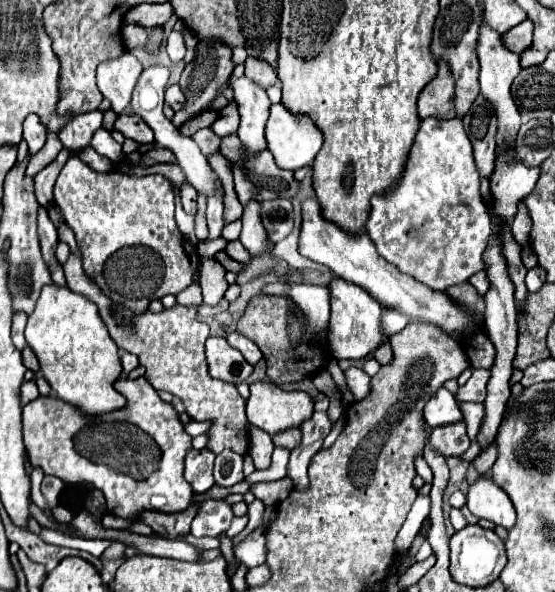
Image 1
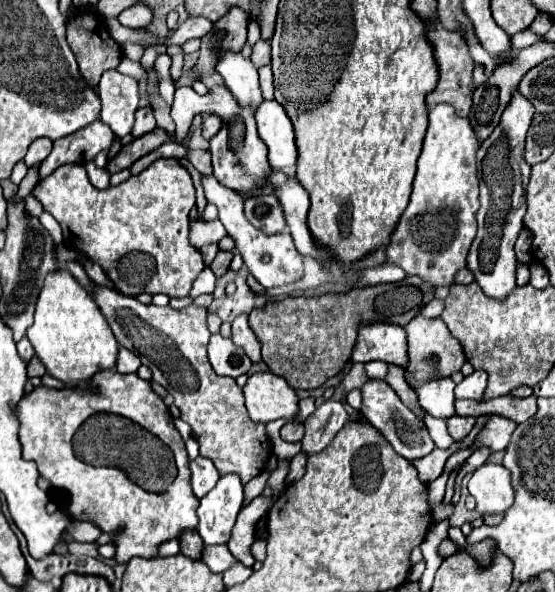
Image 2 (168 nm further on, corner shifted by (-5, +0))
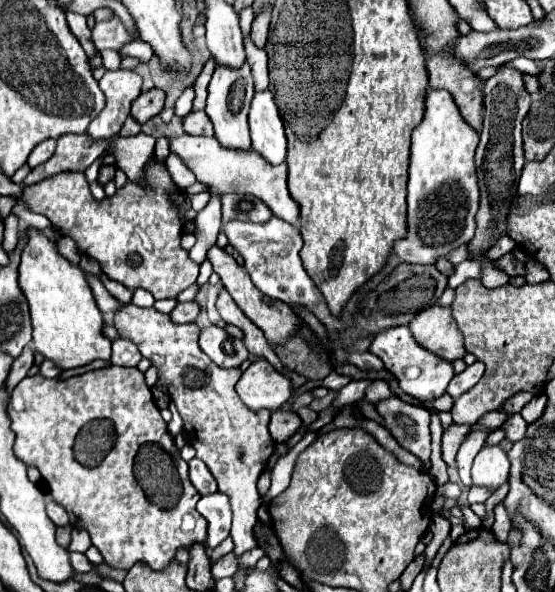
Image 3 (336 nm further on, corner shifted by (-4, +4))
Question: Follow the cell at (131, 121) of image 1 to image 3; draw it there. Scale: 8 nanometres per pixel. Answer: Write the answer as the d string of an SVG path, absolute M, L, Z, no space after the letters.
M150 89L146 93L140 93L132 103L132 115L138 123L146 123L148 119L156 117L164 109L164 91L162 89Z

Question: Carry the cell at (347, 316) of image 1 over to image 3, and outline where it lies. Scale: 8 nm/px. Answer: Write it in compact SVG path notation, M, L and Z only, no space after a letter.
M392 327L392 329L380 331L374 337L372 345L370 345L370 353L378 355L382 359L382 363L384 363L384 367L398 379L400 387L408 395L412 395L414 399L420 399L420 401L436 399L442 393L446 393L446 387L454 377L452 363L444 361L442 357L438 357L432 351L418 345L418 341L412 337L408 327Z

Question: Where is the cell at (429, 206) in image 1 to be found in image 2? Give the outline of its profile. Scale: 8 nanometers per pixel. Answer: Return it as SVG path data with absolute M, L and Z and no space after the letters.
M439 103L429 111L429 129L417 165L411 201L391 233L385 255L387 261L399 265L407 275L417 275L433 287L453 285L457 271L467 267L469 247L477 233L477 149L479 141L469 121L457 117L451 105Z

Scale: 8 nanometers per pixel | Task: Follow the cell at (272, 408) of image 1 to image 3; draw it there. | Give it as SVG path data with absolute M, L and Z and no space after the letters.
M266 359L254 361L236 383L236 391L246 407L258 409L280 409L292 395L292 383L286 375L278 373Z

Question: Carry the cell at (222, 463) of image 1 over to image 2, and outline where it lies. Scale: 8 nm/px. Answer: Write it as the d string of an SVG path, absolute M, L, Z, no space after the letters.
M235 473L221 475L217 485L201 499L201 505L197 509L199 517L197 531L203 543L205 545L227 543L241 507L243 507L243 483L239 475Z

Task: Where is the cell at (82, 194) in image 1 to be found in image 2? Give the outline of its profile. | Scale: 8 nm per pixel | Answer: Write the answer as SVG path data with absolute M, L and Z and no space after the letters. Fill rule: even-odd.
M159 159L151 163L139 175L123 181L117 187L97 189L91 185L87 171L81 163L61 165L47 179L41 179L33 189L37 199L43 203L45 211L49 211L69 237L77 237L83 241L83 249L75 249L85 253L93 263L99 263L115 289L123 295L137 297L139 293L165 293L169 297L185 297L191 291L193 281L205 269L201 253L189 245L189 211L195 205L195 187L187 169L177 159ZM67 225L67 227L65 227ZM129 265L135 269L133 275L127 275Z

